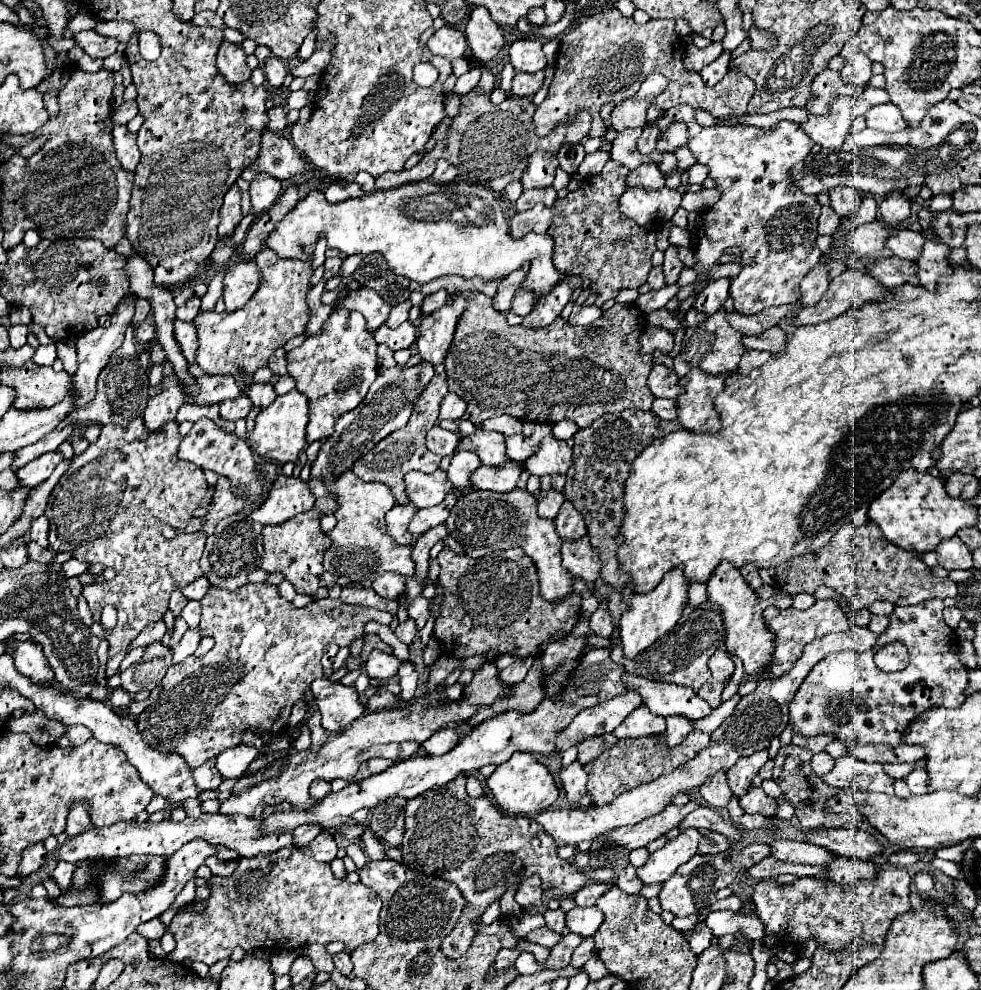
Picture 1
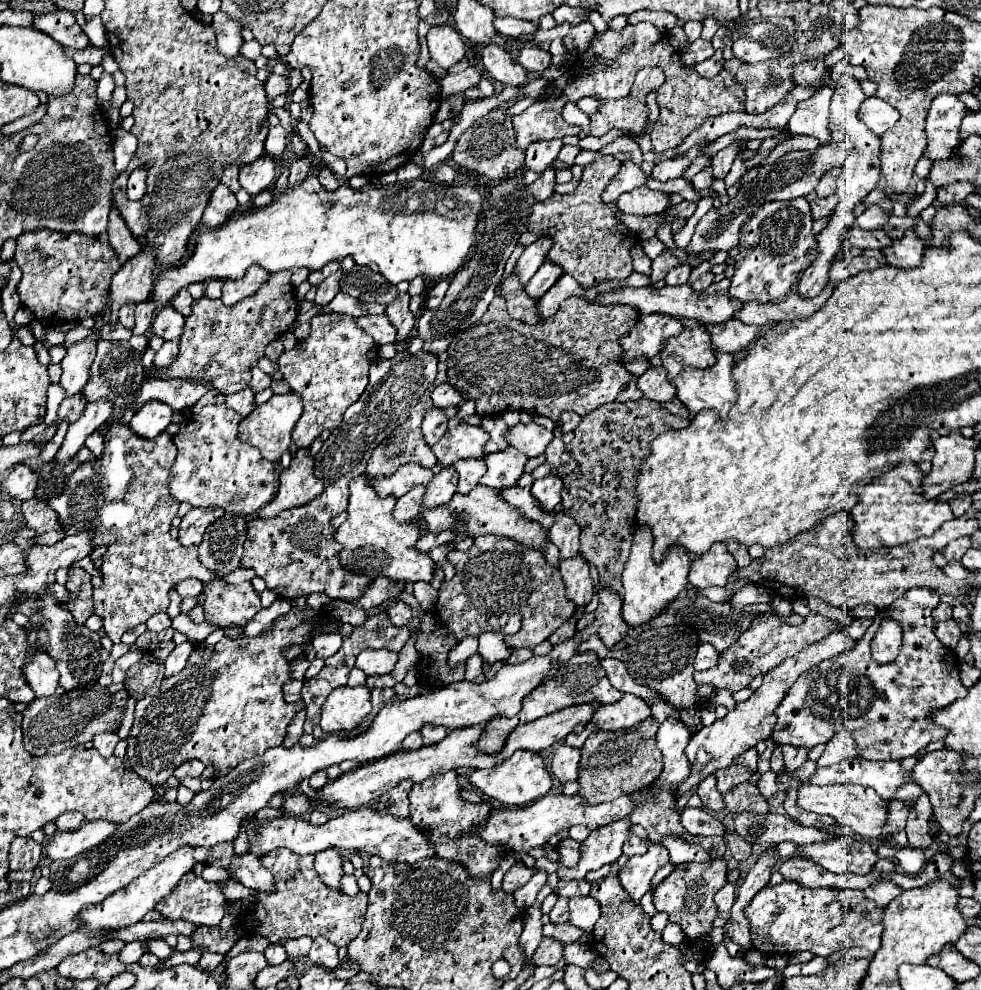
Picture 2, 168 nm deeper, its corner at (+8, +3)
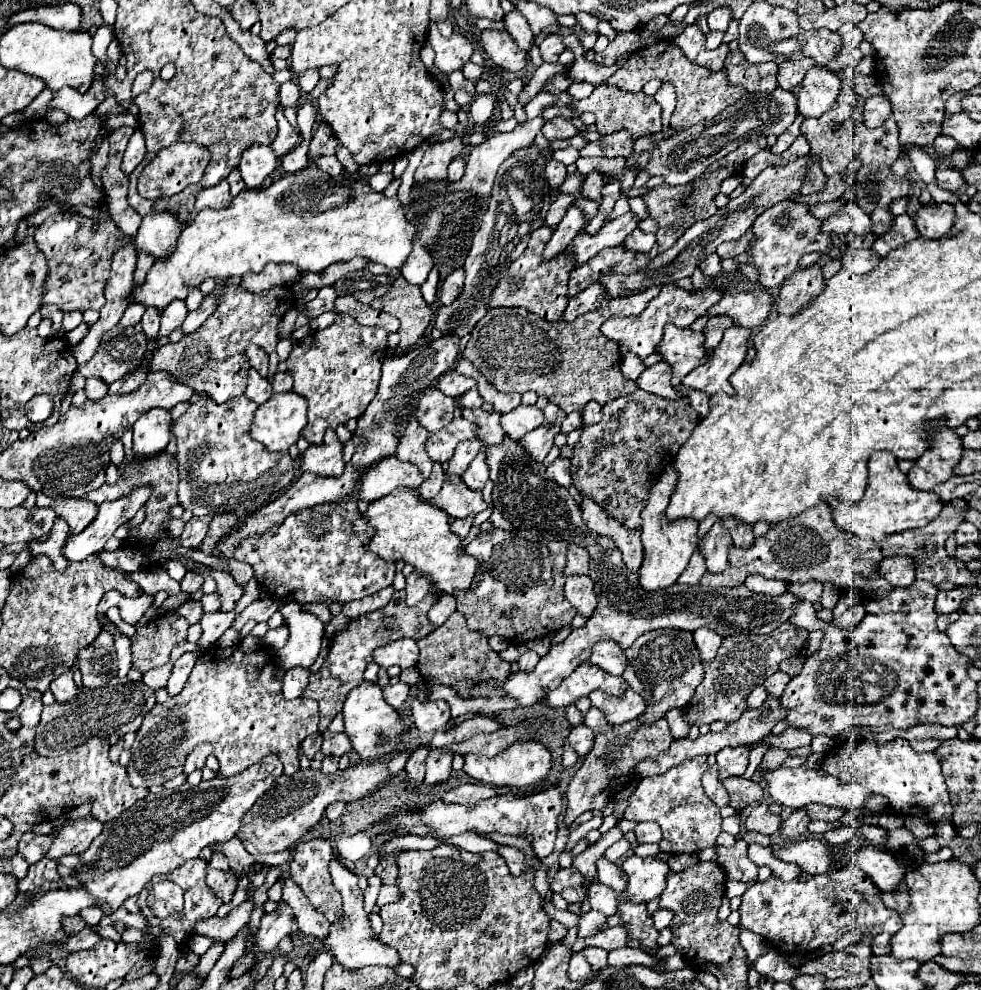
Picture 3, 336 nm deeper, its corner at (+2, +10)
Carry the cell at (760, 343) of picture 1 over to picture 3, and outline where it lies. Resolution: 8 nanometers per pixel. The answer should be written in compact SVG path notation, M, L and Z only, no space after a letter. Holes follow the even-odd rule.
M715 315L715 317L709 317L707 327L703 329L703 333L707 335L707 343L705 343L705 347L715 349L715 347L719 345L719 341L721 341L725 329L729 329L729 327L733 327L733 325L735 325L733 319L729 319L727 315Z

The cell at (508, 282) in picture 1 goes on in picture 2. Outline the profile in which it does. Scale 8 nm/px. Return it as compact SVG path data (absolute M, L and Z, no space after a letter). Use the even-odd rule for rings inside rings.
M541 238L537 242L533 242L531 246L527 246L527 250L523 252L523 256L517 260L515 264L515 272L519 274L523 286L535 276L535 270L539 270L539 266L547 260L547 254L553 246L553 238Z

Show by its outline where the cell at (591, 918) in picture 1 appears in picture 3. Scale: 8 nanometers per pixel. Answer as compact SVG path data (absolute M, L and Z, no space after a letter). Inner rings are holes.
M601 883L589 885L587 901L589 901L591 909L601 911L605 915L615 915L615 911L617 911L617 893Z

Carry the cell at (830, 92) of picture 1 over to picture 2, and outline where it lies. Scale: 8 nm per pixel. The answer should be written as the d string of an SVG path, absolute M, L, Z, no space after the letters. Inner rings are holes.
M809 60L809 62L801 62L799 66L793 68L791 78L795 84L799 86L823 86L821 78L825 74L825 64L823 60Z

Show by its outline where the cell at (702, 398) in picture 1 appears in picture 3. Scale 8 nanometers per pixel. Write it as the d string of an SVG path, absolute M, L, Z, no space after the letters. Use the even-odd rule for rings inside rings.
M745 327L727 329L721 343L711 351L711 359L705 365L699 365L697 369L693 369L683 379L683 385L691 389L699 389L707 395L715 395L719 391L733 395L729 377L745 361L749 335L751 331Z

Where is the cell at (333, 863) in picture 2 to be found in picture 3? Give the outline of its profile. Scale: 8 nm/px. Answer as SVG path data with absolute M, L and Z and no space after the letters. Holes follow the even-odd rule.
M333 857L329 861L329 871L331 871L331 879L333 879L335 889L343 897L343 921L341 923L335 923L331 927L331 933L329 933L327 941L325 941L327 951L331 951L331 955L345 969L351 969L351 971L361 969L361 967L367 967L367 965L387 965L387 967L399 965L401 963L399 955L391 947L385 947L383 943L379 943L377 939L373 939L373 931L371 931L367 913L363 909L363 891L357 885L357 875L351 869L347 869L337 857Z

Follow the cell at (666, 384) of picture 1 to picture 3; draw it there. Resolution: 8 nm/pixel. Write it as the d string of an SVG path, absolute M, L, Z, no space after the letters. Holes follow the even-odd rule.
M665 361L647 367L637 379L637 385L647 393L653 393L665 399L681 399L681 393L677 393L677 389L673 389L671 385L671 365Z

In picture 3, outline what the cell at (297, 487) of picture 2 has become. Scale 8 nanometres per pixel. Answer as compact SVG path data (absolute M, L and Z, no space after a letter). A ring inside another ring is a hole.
M327 429L323 445L309 445L299 457L299 471L309 471L321 477L339 477L345 469L341 459L343 445L337 441L335 430Z

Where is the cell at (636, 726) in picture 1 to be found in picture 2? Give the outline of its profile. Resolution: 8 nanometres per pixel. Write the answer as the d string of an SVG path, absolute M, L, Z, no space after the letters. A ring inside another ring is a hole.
M623 694L623 698L615 704L601 706L595 712L593 724L601 730L625 730L637 722L643 722L651 716L651 708L633 694Z

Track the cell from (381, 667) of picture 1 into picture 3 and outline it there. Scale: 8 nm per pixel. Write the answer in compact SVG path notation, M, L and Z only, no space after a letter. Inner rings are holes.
M397 639L395 643L383 645L373 651L373 661L383 669L389 669L391 665L399 665L401 669L415 667L417 659L419 647L413 639Z

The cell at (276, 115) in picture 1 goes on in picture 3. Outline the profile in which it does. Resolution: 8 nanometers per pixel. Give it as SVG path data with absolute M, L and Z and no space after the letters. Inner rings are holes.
M281 107L277 109L275 117L277 117L277 123L279 123L279 133L277 133L277 137L275 137L275 141L273 141L271 147L273 147L273 151L275 151L277 157L283 157L283 155L289 153L293 147L297 147L297 143L299 143L299 133L297 133L295 127L285 119Z

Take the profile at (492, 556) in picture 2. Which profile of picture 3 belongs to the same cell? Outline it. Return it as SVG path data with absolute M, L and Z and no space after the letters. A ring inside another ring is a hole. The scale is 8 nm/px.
M481 531L465 553L479 559L477 577L469 589L457 589L457 611L465 615L467 627L487 637L501 635L509 641L531 641L567 627L577 609L565 601L565 541L549 541L535 531ZM511 607L511 613L505 613Z

